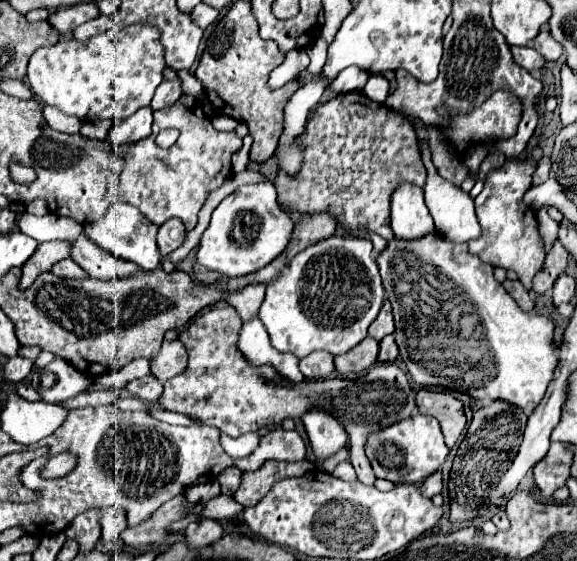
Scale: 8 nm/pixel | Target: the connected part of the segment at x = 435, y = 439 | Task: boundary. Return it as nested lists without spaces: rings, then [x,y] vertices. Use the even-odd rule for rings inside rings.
[[[421,413],[397,421],[377,433],[369,433],[365,443],[365,455],[369,457],[375,477],[393,483],[419,483],[443,465],[447,453],[449,449],[443,441],[443,433],[437,425],[437,419]]]

